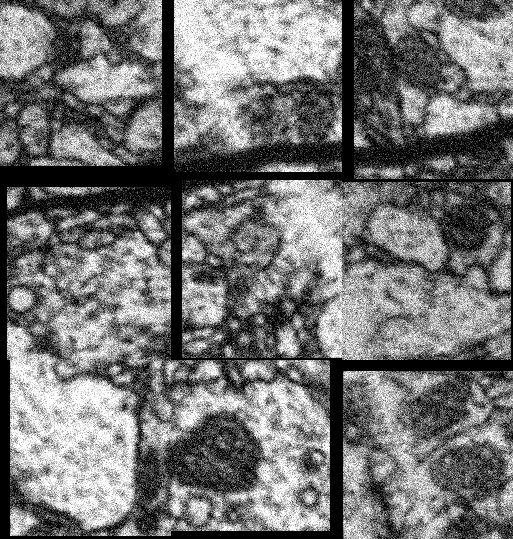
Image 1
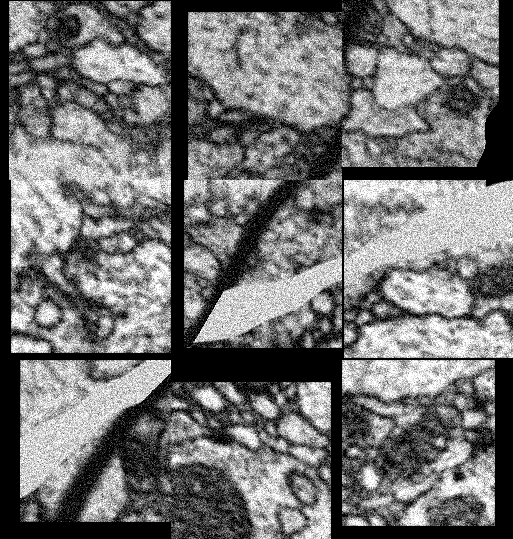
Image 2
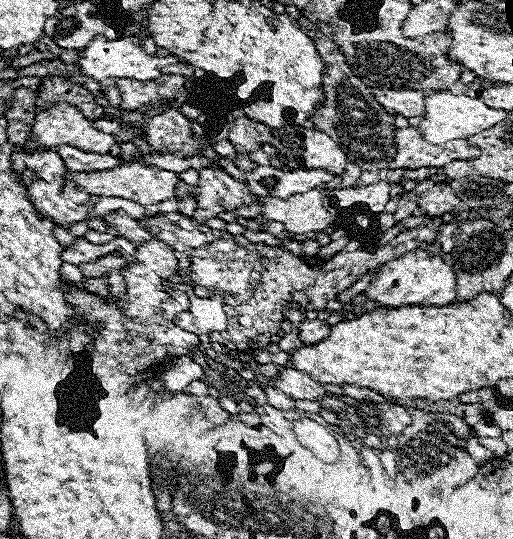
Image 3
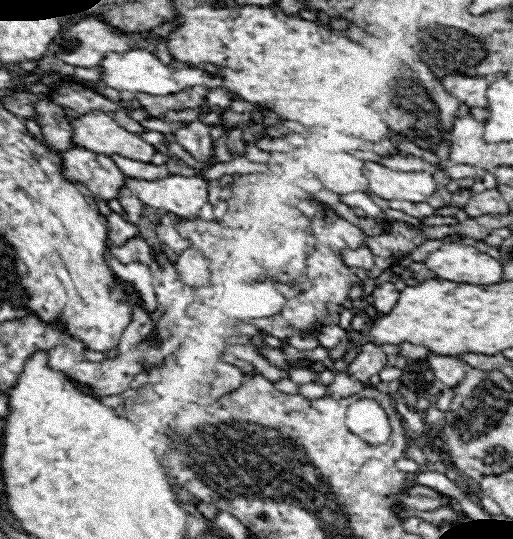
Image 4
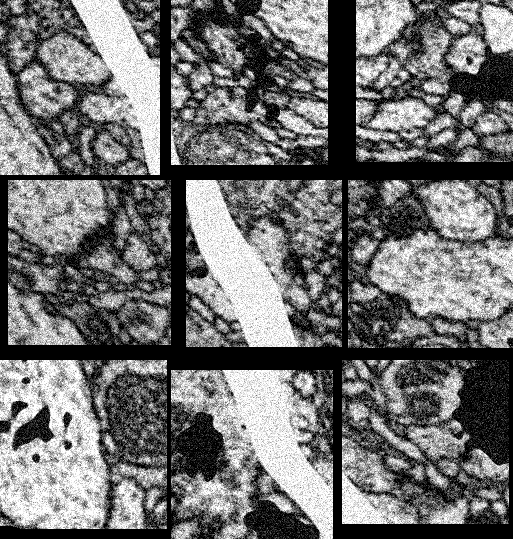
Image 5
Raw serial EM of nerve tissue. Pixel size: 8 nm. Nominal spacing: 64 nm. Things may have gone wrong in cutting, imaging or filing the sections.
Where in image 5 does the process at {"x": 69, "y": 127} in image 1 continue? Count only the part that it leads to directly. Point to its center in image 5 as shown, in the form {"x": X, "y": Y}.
{"x": 68, "y": 60}

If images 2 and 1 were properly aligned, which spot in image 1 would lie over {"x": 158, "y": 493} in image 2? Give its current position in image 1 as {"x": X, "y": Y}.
{"x": 167, "y": 497}

